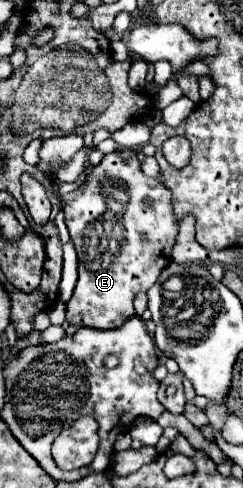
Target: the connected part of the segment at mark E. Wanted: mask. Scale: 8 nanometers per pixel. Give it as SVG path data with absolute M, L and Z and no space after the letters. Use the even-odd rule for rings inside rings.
M121 149L105 155L103 161L91 169L81 187L63 197L61 205L71 241L79 255L79 281L71 301L67 303L67 321L75 327L115 329L123 325L127 317L135 315L135 295L149 291L159 279L161 271L171 263L171 249L179 233L179 223L171 205L171 191L141 171L141 163L135 151ZM141 233L147 233L147 241L141 241Z

